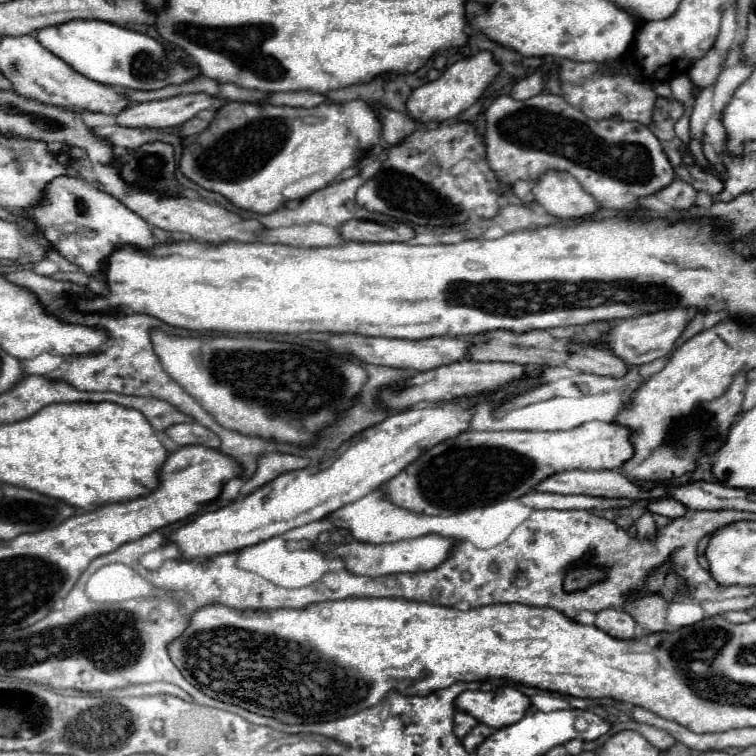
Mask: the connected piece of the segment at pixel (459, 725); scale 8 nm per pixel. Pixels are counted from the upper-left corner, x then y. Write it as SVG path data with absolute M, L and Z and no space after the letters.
M456 711L456 715L454 715L454 735L456 735L458 739L462 739L476 723L478 723L478 721L476 721L474 717L470 717L468 713Z

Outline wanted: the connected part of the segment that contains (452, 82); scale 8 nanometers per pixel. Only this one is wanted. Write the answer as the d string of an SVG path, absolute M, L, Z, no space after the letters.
M480 51L472 57L464 57L454 65L450 65L436 81L414 89L408 99L408 113L418 123L454 119L482 97L482 93L490 87L490 83L498 73L500 73L500 65L494 61L494 55L490 51Z

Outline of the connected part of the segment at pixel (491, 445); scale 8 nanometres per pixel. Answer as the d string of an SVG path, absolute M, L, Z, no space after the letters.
M590 421L570 431L464 431L454 439L448 439L432 449L428 449L422 457L410 463L400 475L386 481L380 491L398 507L404 507L422 515L452 515L452 511L472 509L490 505L496 501L516 499L534 491L538 481L550 477L550 473L568 471L568 469L620 469L622 461L628 461L634 455L630 445L630 431L618 423L602 423Z

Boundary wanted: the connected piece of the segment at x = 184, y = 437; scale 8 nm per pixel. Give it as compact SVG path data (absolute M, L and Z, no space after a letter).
M198 423L170 425L164 433L178 447L184 447L184 445L204 445L204 447L212 447L212 449L218 449L220 447L218 435L214 435L210 429L206 429L206 427L198 425Z

